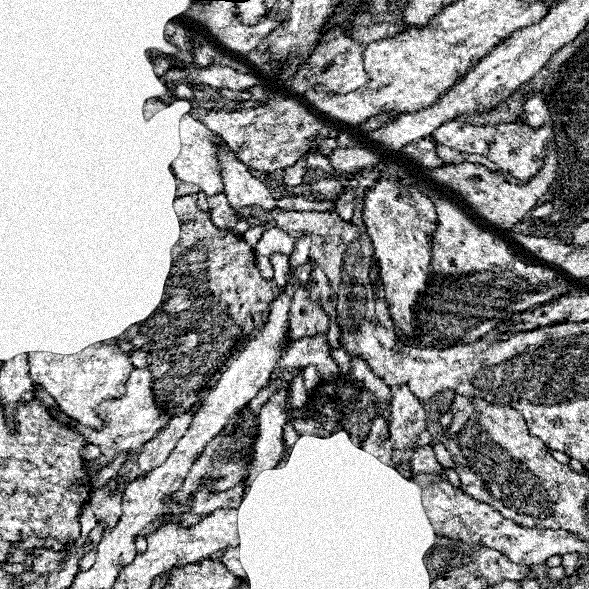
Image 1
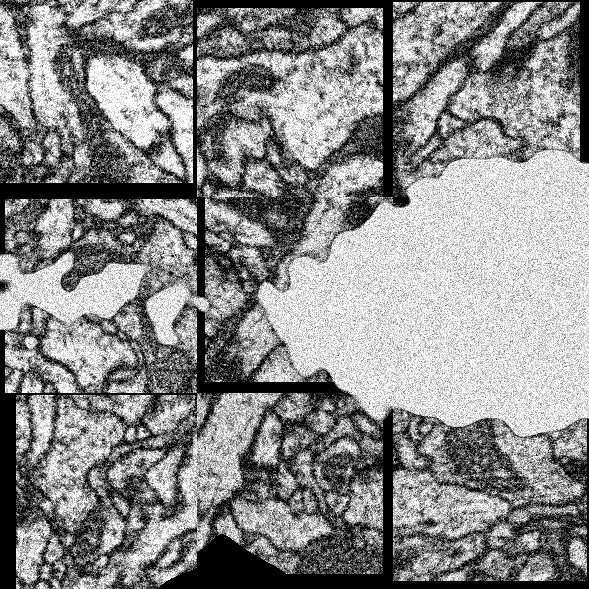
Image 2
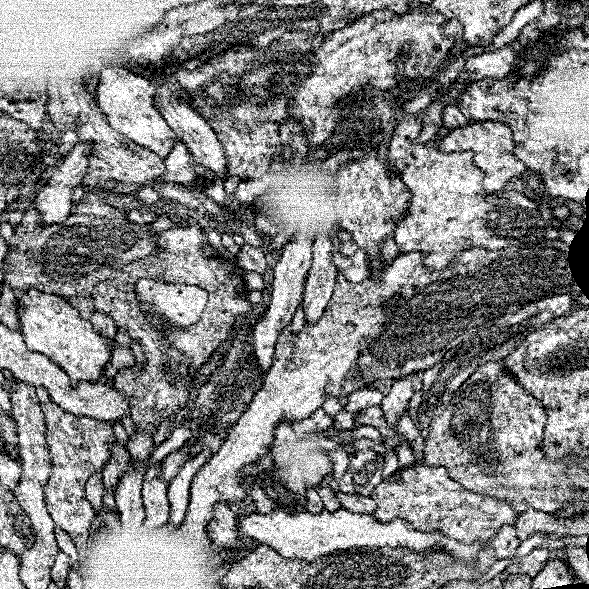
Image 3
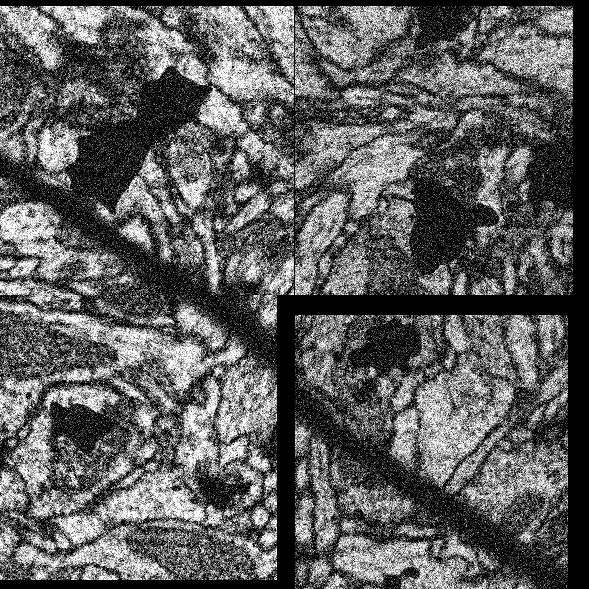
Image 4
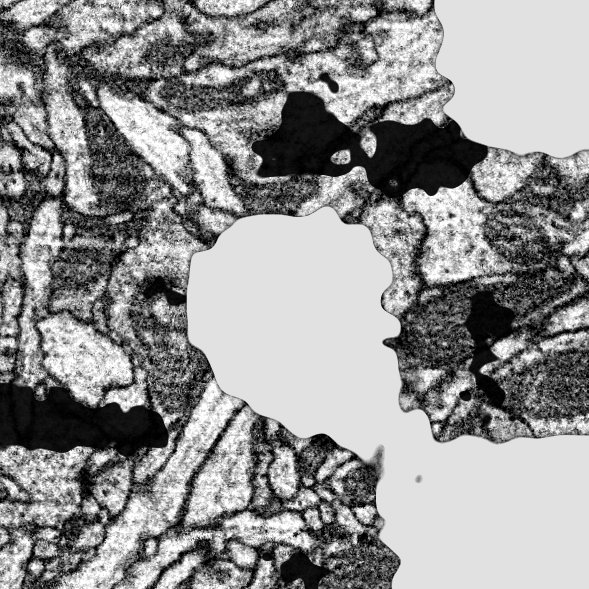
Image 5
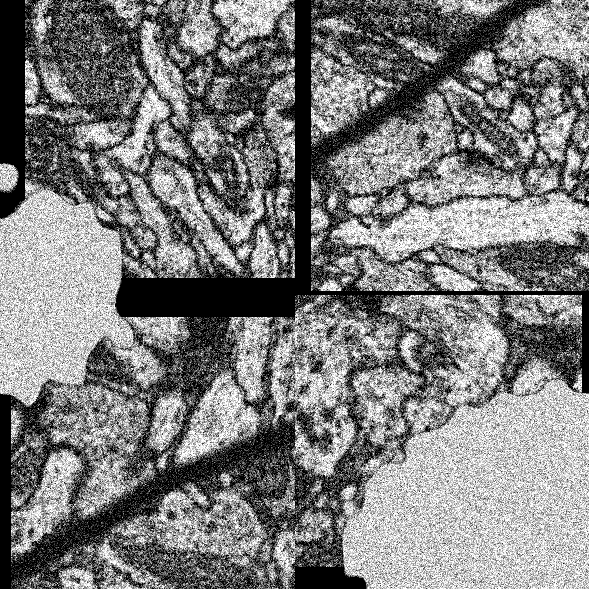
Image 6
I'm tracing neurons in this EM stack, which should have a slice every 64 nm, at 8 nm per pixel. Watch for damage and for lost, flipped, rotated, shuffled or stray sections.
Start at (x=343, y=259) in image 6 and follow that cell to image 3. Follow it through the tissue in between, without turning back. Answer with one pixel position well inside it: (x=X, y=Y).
(x=520, y=586)

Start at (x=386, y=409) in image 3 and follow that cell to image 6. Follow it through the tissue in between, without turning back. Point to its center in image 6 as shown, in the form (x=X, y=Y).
(x=482, y=64)

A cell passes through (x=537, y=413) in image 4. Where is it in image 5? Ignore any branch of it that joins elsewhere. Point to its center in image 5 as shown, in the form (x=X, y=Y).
(x=13, y=294)

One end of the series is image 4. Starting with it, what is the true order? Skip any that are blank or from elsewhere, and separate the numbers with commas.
4, 1, 5, 2, 3, 6

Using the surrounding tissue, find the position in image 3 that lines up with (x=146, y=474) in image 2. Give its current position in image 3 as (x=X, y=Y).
(x=136, y=484)

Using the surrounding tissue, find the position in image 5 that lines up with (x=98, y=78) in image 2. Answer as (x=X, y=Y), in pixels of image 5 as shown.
(x=106, y=95)

